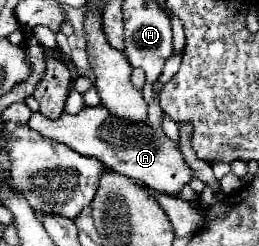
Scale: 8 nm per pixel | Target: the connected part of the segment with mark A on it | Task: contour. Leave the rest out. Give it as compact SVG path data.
M84 107L80 113L70 115L62 113L60 119L50 120L40 112L33 113L28 126L48 139L58 139L68 145L72 151L88 157L100 159L104 167L114 169L126 177L132 177L136 183L142 183L156 193L168 193L178 197L182 187L188 185L196 173L186 163L180 147L166 137L162 131L154 131L148 123L132 123L112 115L106 107Z

